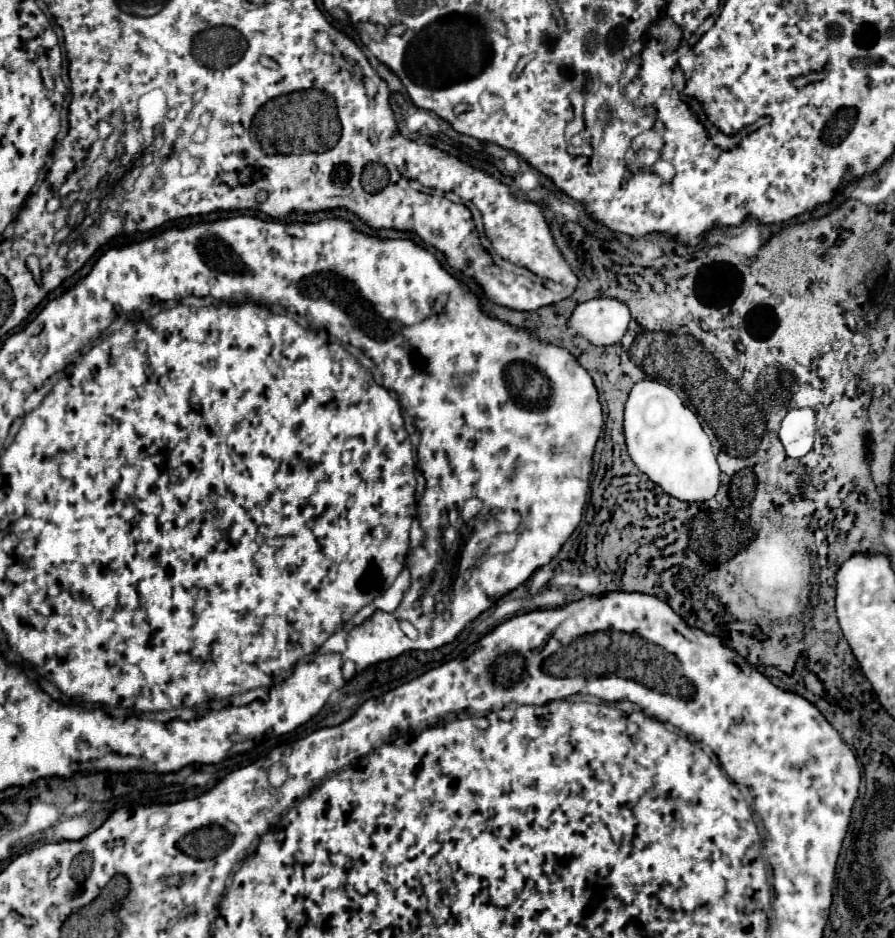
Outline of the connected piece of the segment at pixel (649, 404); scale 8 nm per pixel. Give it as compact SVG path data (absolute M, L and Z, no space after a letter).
M646 379L632 387L624 409L624 435L636 467L668 495L680 501L708 501L716 495L720 469L710 439L696 415L666 383Z

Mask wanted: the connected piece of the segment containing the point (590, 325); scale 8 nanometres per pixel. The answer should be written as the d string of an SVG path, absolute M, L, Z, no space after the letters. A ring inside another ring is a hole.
M590 299L576 305L568 327L596 347L608 347L622 341L630 323L630 311L618 299Z

